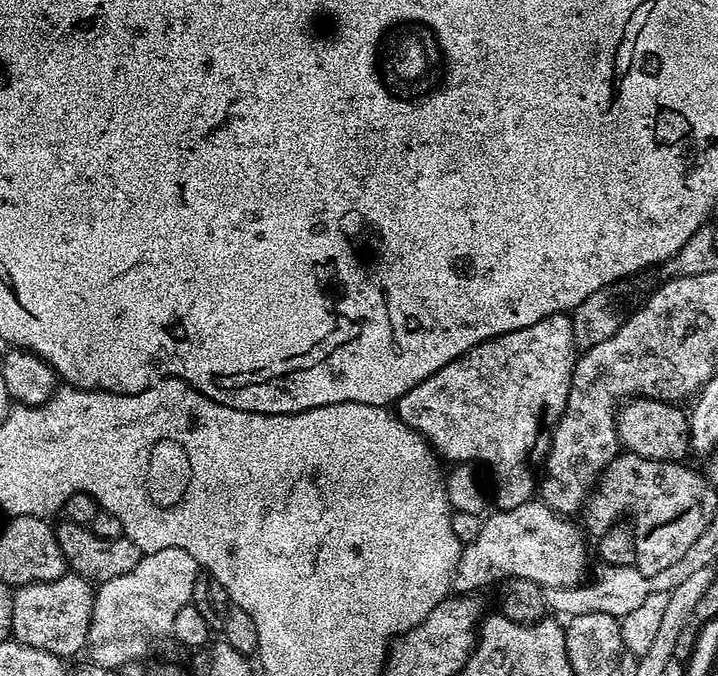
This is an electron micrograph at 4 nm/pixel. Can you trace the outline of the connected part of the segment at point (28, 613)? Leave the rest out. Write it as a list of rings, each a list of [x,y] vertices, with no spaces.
[[[65,574],[45,584],[27,584],[16,588],[14,598],[14,622],[11,639],[18,644],[34,646],[34,650],[46,650],[61,658],[76,656],[85,651],[90,630],[90,618],[96,602],[91,583],[75,574]]]

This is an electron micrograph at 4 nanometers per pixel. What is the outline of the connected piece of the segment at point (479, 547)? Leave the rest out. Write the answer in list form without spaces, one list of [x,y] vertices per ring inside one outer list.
[[[536,498],[515,509],[495,513],[483,519],[485,522],[474,540],[461,549],[460,565],[452,577],[451,589],[455,593],[469,595],[476,588],[484,588],[502,578],[520,578],[522,582],[534,582],[548,590],[581,585],[588,552],[573,521]]]

